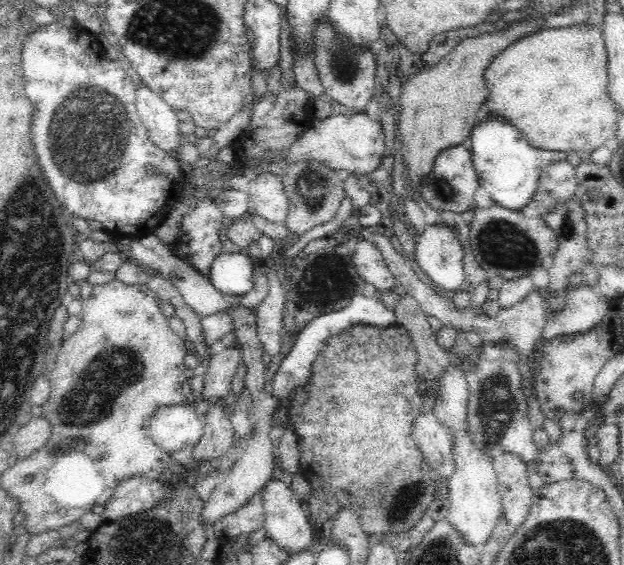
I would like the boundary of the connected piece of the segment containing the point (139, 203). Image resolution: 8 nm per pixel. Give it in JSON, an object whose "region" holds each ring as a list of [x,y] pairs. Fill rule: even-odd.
{"region":[[[59,22],[39,26],[29,34],[23,42],[20,56],[25,93],[35,105],[31,125],[33,151],[57,201],[61,201],[61,205],[73,215],[83,217],[102,231],[113,233],[114,237],[136,240],[153,234],[155,227],[180,201],[186,175],[177,160],[165,154],[148,137],[146,126],[136,109],[136,87],[127,72],[117,60],[107,58],[97,35]],[[151,168],[156,171],[153,175],[147,174]]]}

